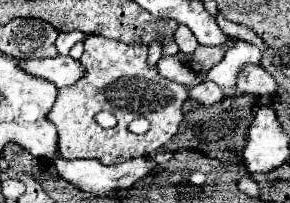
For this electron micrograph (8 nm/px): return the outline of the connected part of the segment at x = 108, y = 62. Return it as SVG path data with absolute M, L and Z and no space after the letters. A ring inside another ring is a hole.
M90 35L84 41L84 55L80 57L84 77L70 87L58 89L56 103L48 113L48 119L56 125L60 135L58 147L62 157L98 159L104 165L116 165L132 157L150 157L176 135L188 89L160 77L156 69L150 69L146 65L146 55L148 47L124 45L114 39ZM100 111L110 111L118 123L110 129L102 127L96 121ZM140 117L150 121L150 129L136 135L128 129L128 125Z

